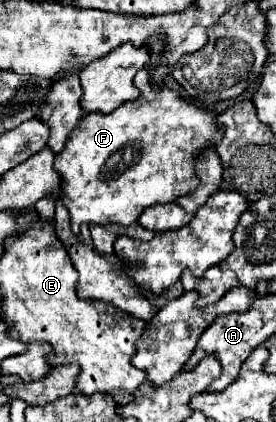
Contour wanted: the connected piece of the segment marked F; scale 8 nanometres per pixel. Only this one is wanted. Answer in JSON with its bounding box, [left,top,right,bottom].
[56,67,224,233]

